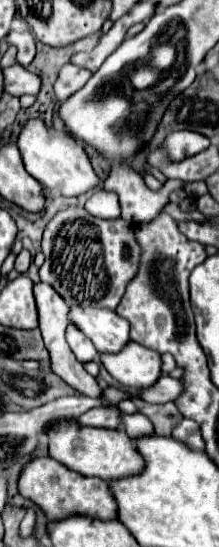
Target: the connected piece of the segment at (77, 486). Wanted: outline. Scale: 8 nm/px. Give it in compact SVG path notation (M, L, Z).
M38 457L30 461L20 475L20 493L28 499L32 499L36 505L40 505L44 516L48 516L50 521L62 521L74 515L82 517L92 517L100 521L116 521L118 519L118 505L116 499L108 487L106 481L102 479L90 479L84 477L72 469L68 469L62 463L56 463L52 457Z

